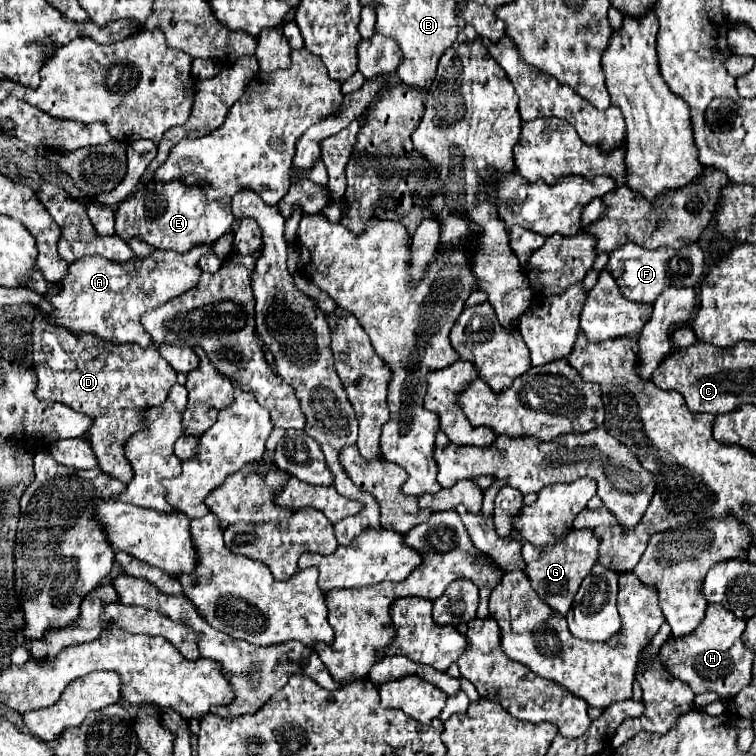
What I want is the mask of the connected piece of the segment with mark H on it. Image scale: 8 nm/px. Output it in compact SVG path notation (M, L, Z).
M708 604L704 620L694 632L678 638L672 636L662 644L660 662L670 676L688 682L694 694L716 692L722 698L734 698L752 680L754 652L746 650L742 644L740 636L744 628L746 622L742 618L726 612L720 604Z

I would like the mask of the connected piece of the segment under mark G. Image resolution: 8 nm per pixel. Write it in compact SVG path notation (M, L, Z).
M572 528L570 536L566 536L566 540L562 540L562 544L556 544L554 548L534 548L526 542L522 546L522 558L526 562L524 572L538 598L544 600L552 610L566 614L572 606L578 586L598 560L598 538L590 530Z

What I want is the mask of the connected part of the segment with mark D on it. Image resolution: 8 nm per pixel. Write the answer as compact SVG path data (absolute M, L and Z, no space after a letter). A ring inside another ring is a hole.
M40 312L32 322L32 342L34 342L34 372L38 376L36 396L38 400L54 400L70 406L76 412L82 412L92 418L92 426L84 434L88 444L92 444L98 468L108 476L128 484L132 480L132 468L124 458L124 442L142 428L142 410L158 406L166 400L168 390L176 384L176 372L160 356L158 348L140 348L138 344L106 344L96 336L74 336L66 328L58 328L48 322Z

